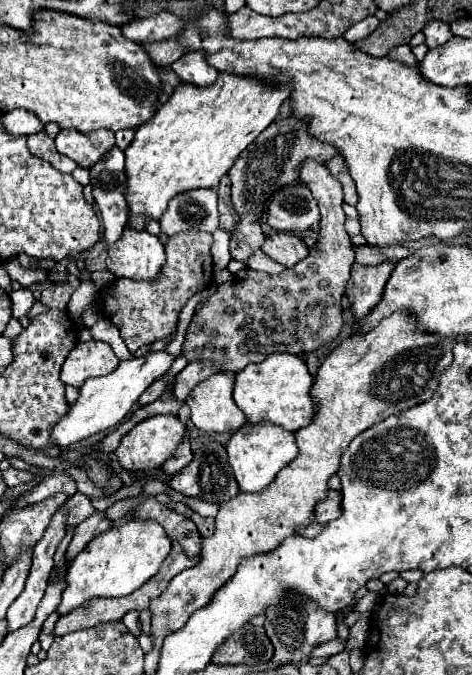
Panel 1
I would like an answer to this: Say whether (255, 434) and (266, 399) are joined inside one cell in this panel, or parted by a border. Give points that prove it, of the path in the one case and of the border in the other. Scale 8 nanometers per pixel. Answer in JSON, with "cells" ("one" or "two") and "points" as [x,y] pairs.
{"cells":"two","points":[[247,422],[255,424],[263,422],[271,423],[274,425],[279,425],[280,427],[287,429],[288,431],[294,432]]}

